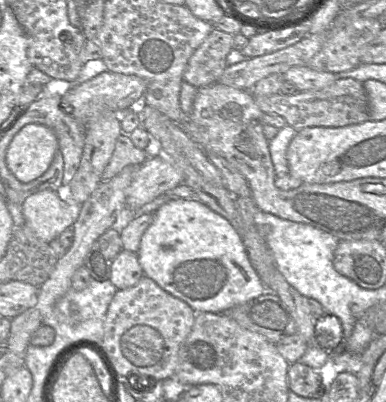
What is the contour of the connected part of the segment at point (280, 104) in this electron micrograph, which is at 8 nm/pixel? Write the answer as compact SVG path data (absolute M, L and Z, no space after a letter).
M351 78L335 80L320 90L298 92L291 96L282 94L254 96L254 101L264 114L283 117L296 131L306 127L344 127L370 119L368 96L364 85Z

